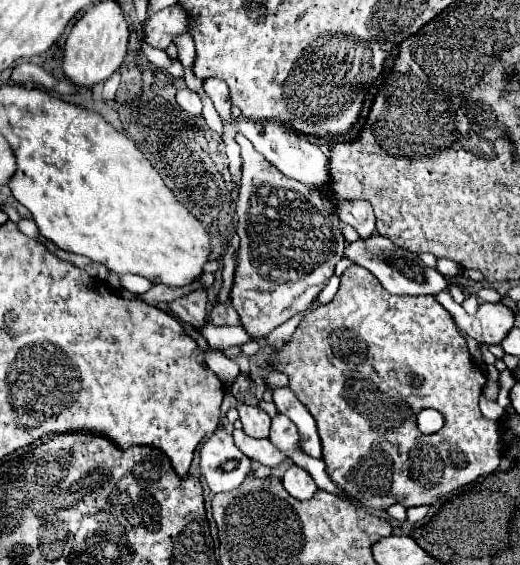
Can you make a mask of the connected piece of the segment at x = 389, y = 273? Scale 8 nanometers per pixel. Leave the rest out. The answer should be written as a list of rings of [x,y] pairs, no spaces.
[[[372,234],[370,238],[364,238],[364,240],[360,238],[352,244],[348,244],[346,258],[350,262],[370,270],[390,294],[438,294],[440,290],[444,290],[448,286],[446,278],[436,268],[424,266],[418,254],[394,246],[388,238],[384,238],[380,234]]]

